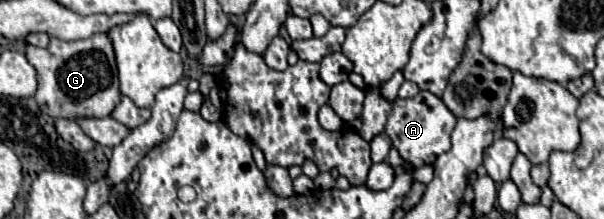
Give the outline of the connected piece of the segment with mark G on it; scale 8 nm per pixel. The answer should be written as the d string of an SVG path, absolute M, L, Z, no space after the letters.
M105 33L81 39L81 41L61 41L61 39L51 39L49 47L33 47L27 45L25 57L27 61L37 69L37 93L35 101L43 113L49 113L51 117L67 117L67 119L85 119L85 117L109 117L111 111L115 109L117 101L121 99L119 93L119 77L117 77L117 67L115 67L115 55L113 55L113 45Z

